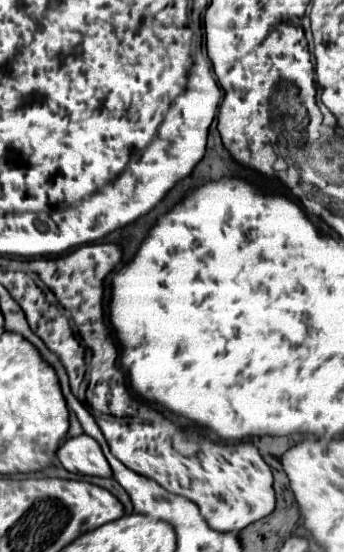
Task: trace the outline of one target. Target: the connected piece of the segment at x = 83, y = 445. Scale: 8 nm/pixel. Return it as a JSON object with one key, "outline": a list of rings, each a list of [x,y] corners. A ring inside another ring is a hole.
{"outline":[[[86,434],[68,438],[66,444],[62,444],[60,448],[62,450],[58,450],[58,460],[66,470],[86,476],[112,476],[110,464],[106,462],[106,456],[102,454],[102,448],[98,448],[98,442],[94,442],[94,438]]]}

